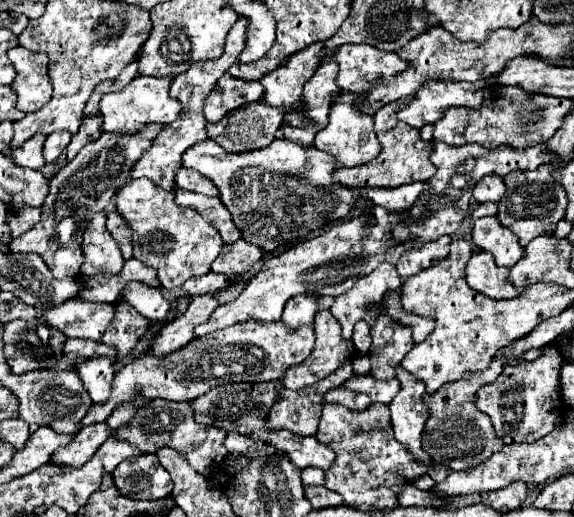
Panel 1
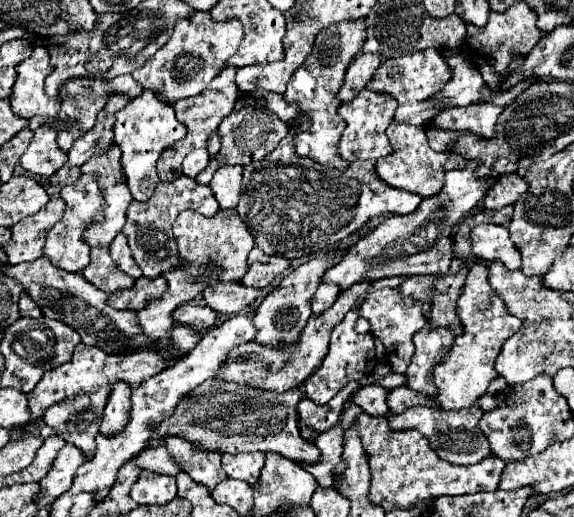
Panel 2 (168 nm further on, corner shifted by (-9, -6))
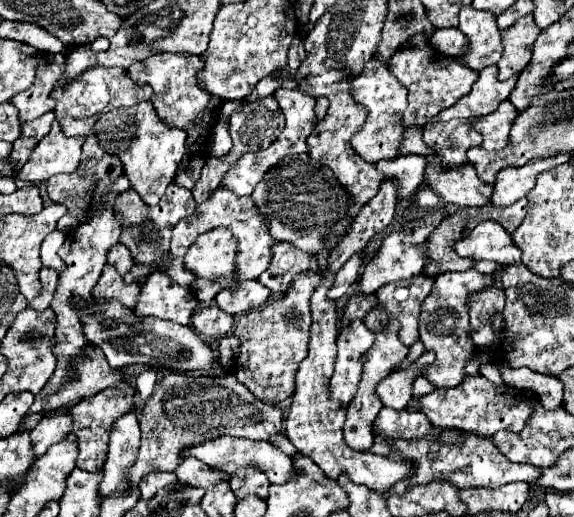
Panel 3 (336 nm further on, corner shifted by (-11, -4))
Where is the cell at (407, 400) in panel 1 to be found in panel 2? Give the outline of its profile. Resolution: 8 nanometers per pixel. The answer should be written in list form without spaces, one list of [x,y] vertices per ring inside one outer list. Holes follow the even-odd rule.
[[[426,323],[422,331],[414,335],[416,353],[406,371],[410,389],[426,393],[430,397],[438,395],[438,389],[432,381],[432,371],[438,365],[438,359],[442,359],[446,351],[450,351],[454,339],[456,335],[452,331],[446,331],[446,327],[430,327],[430,323]]]

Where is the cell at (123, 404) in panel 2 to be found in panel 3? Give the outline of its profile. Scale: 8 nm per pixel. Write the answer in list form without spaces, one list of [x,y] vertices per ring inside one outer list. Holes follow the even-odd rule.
[[[132,407],[128,413],[118,417],[110,429],[108,459],[104,463],[104,479],[100,483],[100,495],[108,497],[120,493],[124,487],[124,469],[136,461],[136,449],[140,445],[138,411]]]

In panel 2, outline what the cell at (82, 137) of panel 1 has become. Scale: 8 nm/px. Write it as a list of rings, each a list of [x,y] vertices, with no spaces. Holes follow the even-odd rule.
[[[114,145],[106,155],[90,159],[88,163],[82,165],[82,173],[96,175],[98,185],[102,187],[102,195],[108,197],[102,203],[102,207],[98,209],[98,215],[94,215],[94,223],[90,223],[90,231],[86,231],[86,243],[90,243],[90,247],[108,247],[114,241],[114,237],[122,231],[122,227],[126,223],[126,209],[128,209],[128,203],[132,201],[132,195],[130,195],[128,185],[126,185],[126,175],[122,171],[120,157],[122,155],[120,155],[118,147]]]

